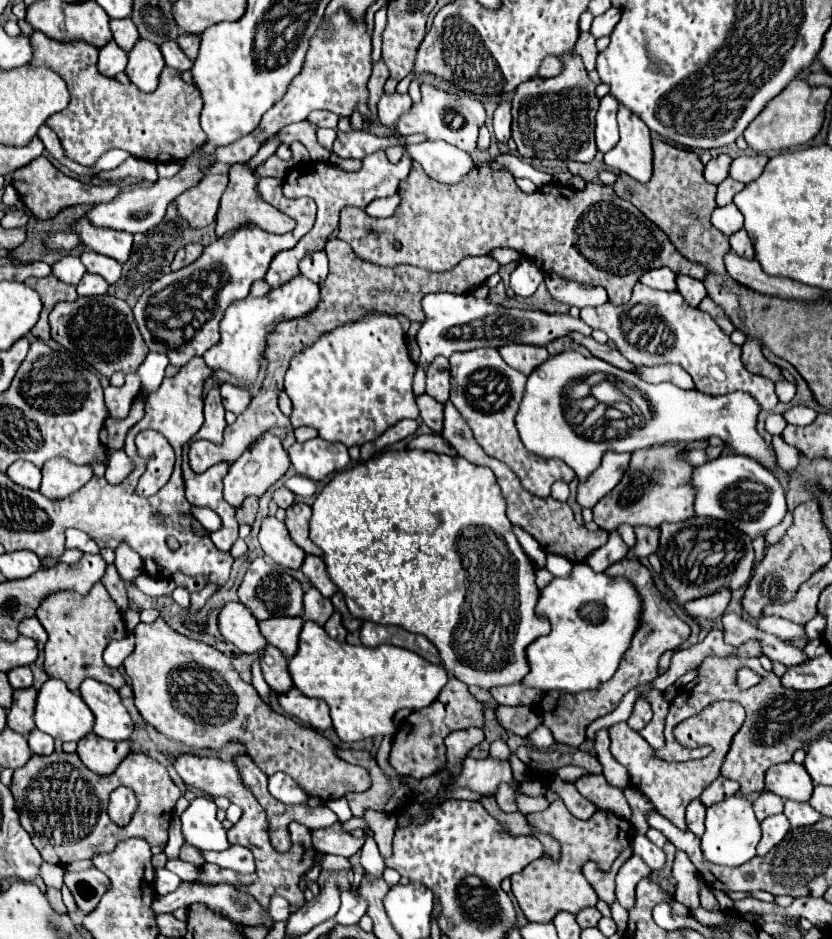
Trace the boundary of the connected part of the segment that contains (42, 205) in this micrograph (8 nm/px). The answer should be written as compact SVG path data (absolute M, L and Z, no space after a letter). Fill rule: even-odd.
M39 156L37 160L33 160L31 164L27 164L23 168L17 168L13 172L13 186L19 192L21 200L25 202L25 208L29 208L41 220L51 218L53 214L57 214L65 206L87 204L87 202L111 202L119 194L119 186L115 186L115 184L111 184L111 186L89 186L89 184L81 184L75 178L65 176L45 156Z

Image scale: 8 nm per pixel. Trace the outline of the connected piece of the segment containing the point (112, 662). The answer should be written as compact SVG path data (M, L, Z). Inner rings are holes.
M127 634L123 640L113 640L103 654L103 660L111 666L111 668L119 668L123 664L123 660L133 652L133 634Z

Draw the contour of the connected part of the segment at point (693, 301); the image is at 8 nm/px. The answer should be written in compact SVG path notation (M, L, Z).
M677 276L677 292L687 300L689 306L699 306L699 302L707 296L703 282L691 276Z

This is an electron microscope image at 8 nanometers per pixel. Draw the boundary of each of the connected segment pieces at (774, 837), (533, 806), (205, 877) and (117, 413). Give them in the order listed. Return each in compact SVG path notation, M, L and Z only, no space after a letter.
M775 814L775 816L769 816L767 820L761 822L761 840L757 844L757 856L763 856L767 854L775 844L779 844L783 840L783 836L787 834L789 830L789 820L785 814Z
M515 790L515 800L517 800L517 806L519 806L519 812L521 812L521 814L539 812L539 810L545 810L545 808L549 806L549 802L547 802L545 796L531 798L531 796L527 796L527 794L521 794L521 790Z
M203 864L201 874L199 874L199 882L203 882L203 884L219 884L219 866Z
M129 374L125 386L115 388L115 386L107 386L105 388L105 408L107 408L107 418L115 418L121 420L123 416L127 416L133 398L139 394L139 376L137 374Z

